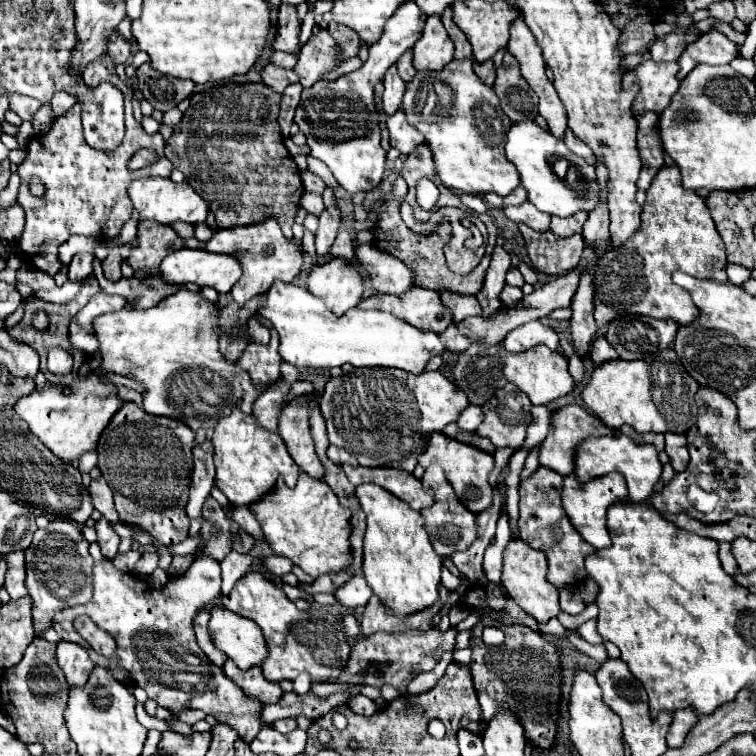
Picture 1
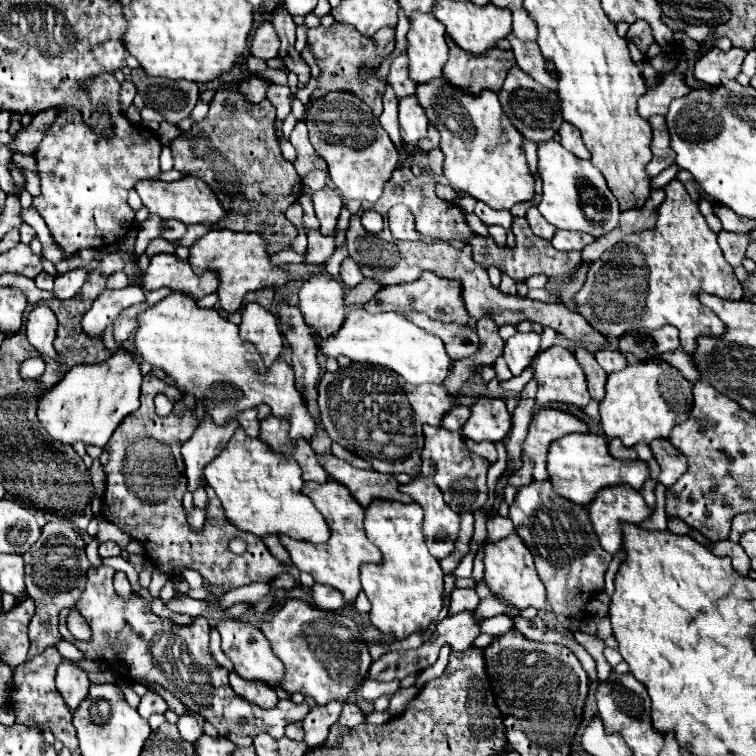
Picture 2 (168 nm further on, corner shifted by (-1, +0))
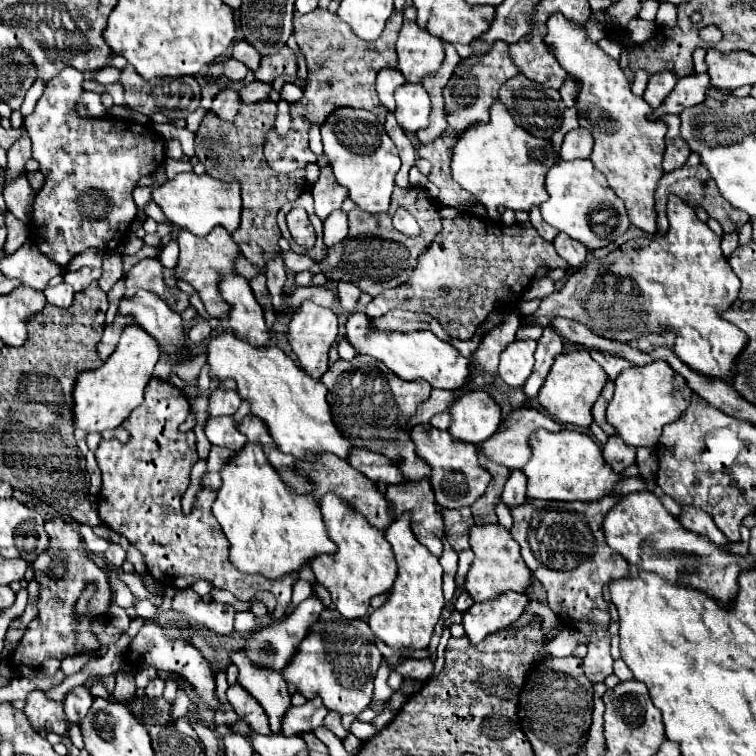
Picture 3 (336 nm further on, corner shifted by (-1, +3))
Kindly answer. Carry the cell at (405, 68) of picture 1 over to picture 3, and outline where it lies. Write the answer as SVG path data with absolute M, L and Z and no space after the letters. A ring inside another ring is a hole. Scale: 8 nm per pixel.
M383 69L377 77L377 95L379 95L379 101L385 109L393 111L395 109L395 99L393 99L393 91L403 85L403 77L397 69ZM401 79L401 83L399 83Z

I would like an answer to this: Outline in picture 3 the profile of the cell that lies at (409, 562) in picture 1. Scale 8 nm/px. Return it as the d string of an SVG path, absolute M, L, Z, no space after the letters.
M397 517L389 529L385 531L385 539L393 545L393 553L399 565L399 573L395 585L391 589L389 601L369 615L369 627L373 633L393 649L425 649L431 641L433 627L441 617L441 609L445 607L443 591L441 591L441 575L443 567L439 559L431 555L419 541L415 541L407 517Z

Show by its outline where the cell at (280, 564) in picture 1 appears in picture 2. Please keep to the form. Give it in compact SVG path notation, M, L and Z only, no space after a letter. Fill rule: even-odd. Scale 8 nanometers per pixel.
M153 376L143 378L141 386L141 406L145 408L141 412L151 412L149 416L137 416L131 414L119 428L113 432L107 452L109 452L109 462L105 466L107 472L107 490L103 496L103 512L105 516L117 524L123 532L127 532L131 538L141 540L145 546L145 554L149 560L157 564L157 568L169 576L179 576L183 568L193 568L203 576L203 582L207 586L217 586L219 590L215 596L221 596L223 592L229 590L229 586L239 586L251 584L251 582L267 582L273 576L285 572L287 568L271 556L267 546L257 538L255 534L243 532L237 526L229 526L225 518L223 522L217 524L217 532L207 532L207 534L193 534L185 512L183 512L183 494L185 494L185 464L181 458L181 446L185 440L189 440L199 426L199 420L191 414L185 412L185 416L169 414L165 418L157 416L153 406L155 394L161 392L165 394L171 402L181 398L181 392L175 386L165 384L163 380L157 380ZM149 408L149 410L147 410ZM149 418L149 420L143 420ZM135 426L143 426L143 436L135 436ZM169 456L175 458L175 464L169 466ZM241 536L247 540L249 548L245 554L235 556L229 550L229 540ZM213 542L213 546L209 546ZM217 544L217 546L215 546Z

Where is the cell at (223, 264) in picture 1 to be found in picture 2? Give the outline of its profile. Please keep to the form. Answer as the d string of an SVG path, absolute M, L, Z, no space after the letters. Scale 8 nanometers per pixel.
M157 254L151 258L151 264L143 276L143 284L147 290L159 290L161 286L169 286L177 292L191 294L193 298L203 298L203 296L207 296L219 288L219 276L215 276L215 272L211 272L211 270L205 270L199 276L199 274L195 274L189 260L181 260L175 254Z

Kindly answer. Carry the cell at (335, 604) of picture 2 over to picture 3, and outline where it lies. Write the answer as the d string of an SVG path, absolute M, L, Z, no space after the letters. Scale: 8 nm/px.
M311 595L309 599L305 599L303 603L299 603L297 607L295 607L295 611L291 613L291 615L287 615L285 619L281 619L281 621L275 621L275 623L271 623L271 625L267 625L267 627L261 627L257 633L253 633L247 641L245 641L245 645L243 645L243 651L245 651L245 655L251 659L251 663L255 663L257 667L263 667L263 669L271 669L271 671L283 671L289 663L291 663L291 659L293 659L293 655L297 653L297 649L299 649L299 641L303 641L305 637L307 637L307 629L319 619L319 613L323 611L323 603L319 601L319 597L317 595Z

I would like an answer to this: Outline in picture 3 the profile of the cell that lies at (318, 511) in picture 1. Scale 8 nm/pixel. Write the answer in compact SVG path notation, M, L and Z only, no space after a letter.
M327 493L327 497L323 497L321 515L327 525L329 539L337 545L337 553L315 557L315 561L311 561L311 569L317 581L331 593L331 601L343 617L367 617L371 599L375 595L387 593L397 577L397 561L393 549L385 541L383 531L371 529L371 525L367 525L367 521L363 521L363 517L359 517L353 509L347 509L347 505L343 505L335 493Z

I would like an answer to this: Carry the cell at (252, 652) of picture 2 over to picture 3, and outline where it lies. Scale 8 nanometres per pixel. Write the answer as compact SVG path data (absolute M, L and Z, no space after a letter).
M233 651L231 661L239 667L239 685L247 689L269 717L269 727L275 735L281 733L281 721L291 707L291 695L281 673L259 669L243 657L243 651Z

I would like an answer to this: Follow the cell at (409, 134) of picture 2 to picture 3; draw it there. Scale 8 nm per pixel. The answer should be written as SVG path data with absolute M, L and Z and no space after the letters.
M403 83L395 91L395 117L407 133L415 133L429 125L429 95L421 83Z

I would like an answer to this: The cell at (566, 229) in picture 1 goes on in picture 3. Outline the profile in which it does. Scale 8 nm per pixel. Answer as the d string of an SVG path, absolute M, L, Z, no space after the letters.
M559 233L553 241L555 251L559 253L559 257L563 257L567 261L569 267L577 269L585 263L587 259L587 249L583 249L583 245L579 245L579 241L571 241L571 237L567 237L565 233Z

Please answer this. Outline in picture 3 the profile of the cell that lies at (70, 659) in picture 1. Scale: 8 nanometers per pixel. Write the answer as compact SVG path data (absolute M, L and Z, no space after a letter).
M75 687L73 691L69 691L69 693L65 695L65 701L63 701L67 721L69 721L71 725L79 725L81 719L87 715L91 703L93 703L93 697L91 697L89 689L85 689L85 687Z

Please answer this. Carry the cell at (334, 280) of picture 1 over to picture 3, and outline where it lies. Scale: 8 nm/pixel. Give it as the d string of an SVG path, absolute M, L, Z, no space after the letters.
M305 301L301 305L299 311L295 311L291 315L291 321L287 325L287 339L291 343L293 353L297 355L299 367L313 379L321 379L321 375L329 369L327 361L329 361L329 347L335 343L337 339L337 331L339 331L339 319L333 311L323 309L311 301Z

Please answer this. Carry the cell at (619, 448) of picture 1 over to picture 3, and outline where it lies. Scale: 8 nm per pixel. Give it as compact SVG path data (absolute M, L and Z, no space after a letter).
M537 429L529 437L531 457L521 473L527 477L527 501L597 501L613 489L613 485L623 479L623 475L615 475L611 467L605 465L599 445L591 435L579 431L547 431Z

